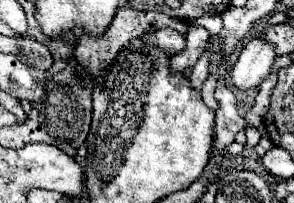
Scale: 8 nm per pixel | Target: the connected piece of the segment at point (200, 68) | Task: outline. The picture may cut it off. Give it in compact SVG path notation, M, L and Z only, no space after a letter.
M206 50L206 52L200 56L200 60L194 64L194 68L192 68L192 74L190 74L192 88L196 88L196 90L202 88L204 80L208 78L208 66L210 66L210 62L212 62L212 54Z

